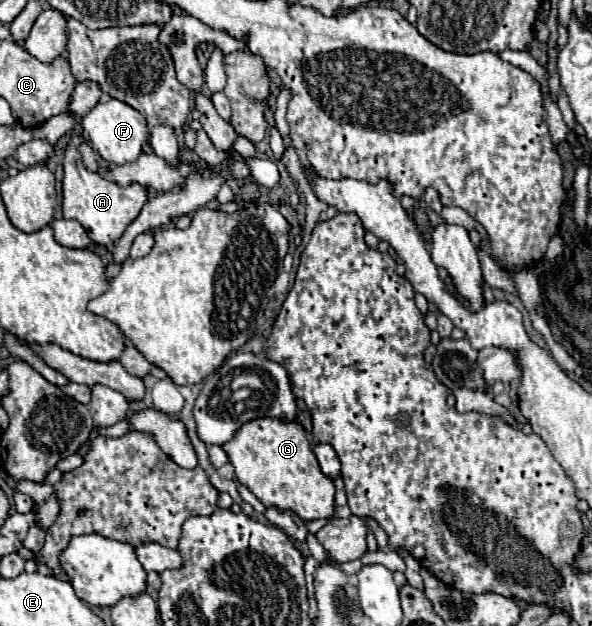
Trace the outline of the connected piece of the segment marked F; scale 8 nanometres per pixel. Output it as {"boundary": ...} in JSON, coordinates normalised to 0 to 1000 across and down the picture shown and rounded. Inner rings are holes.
{"boundary":[[[182,160],[179,166],[162,166],[152,176],[152,182],[139,192],[139,204],[142,204],[142,214],[152,220],[159,240],[176,256],[193,259],[199,265],[233,256],[243,230],[253,220],[253,204],[250,204],[247,188],[240,188],[240,182],[233,182],[233,176],[226,176],[223,169],[213,169],[213,163],[199,163],[199,160]]]}

